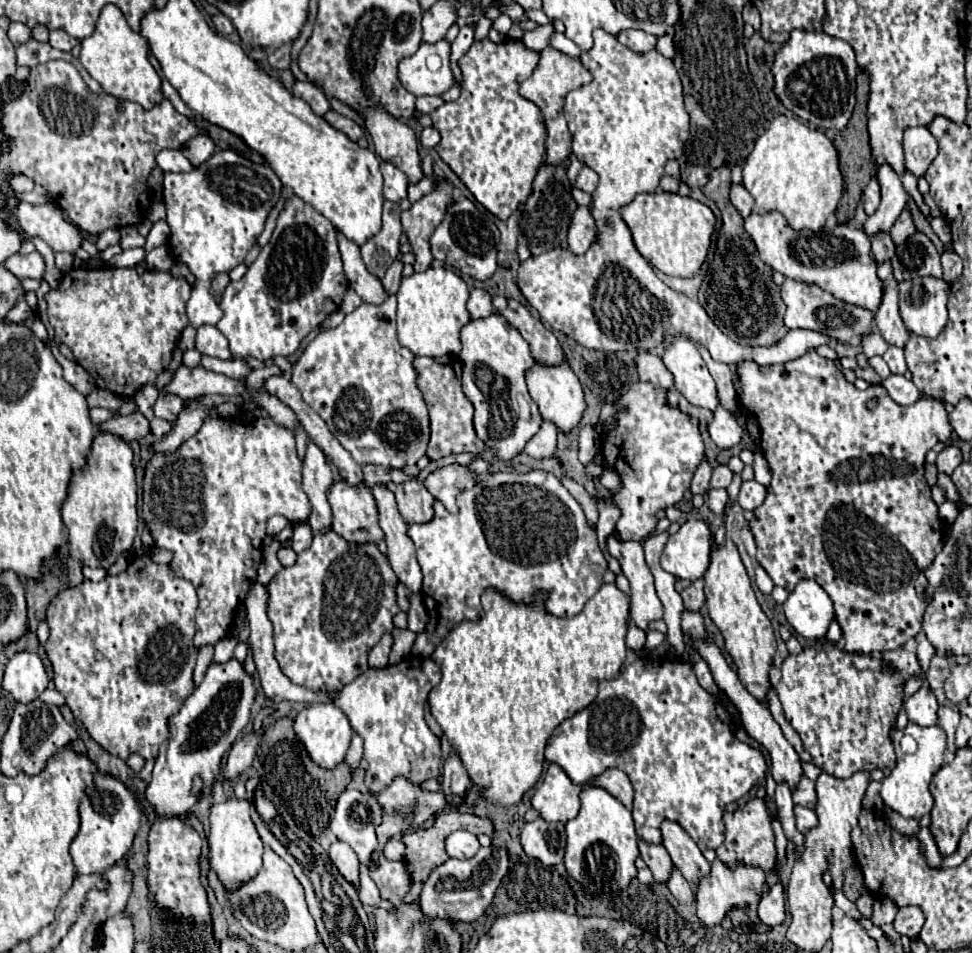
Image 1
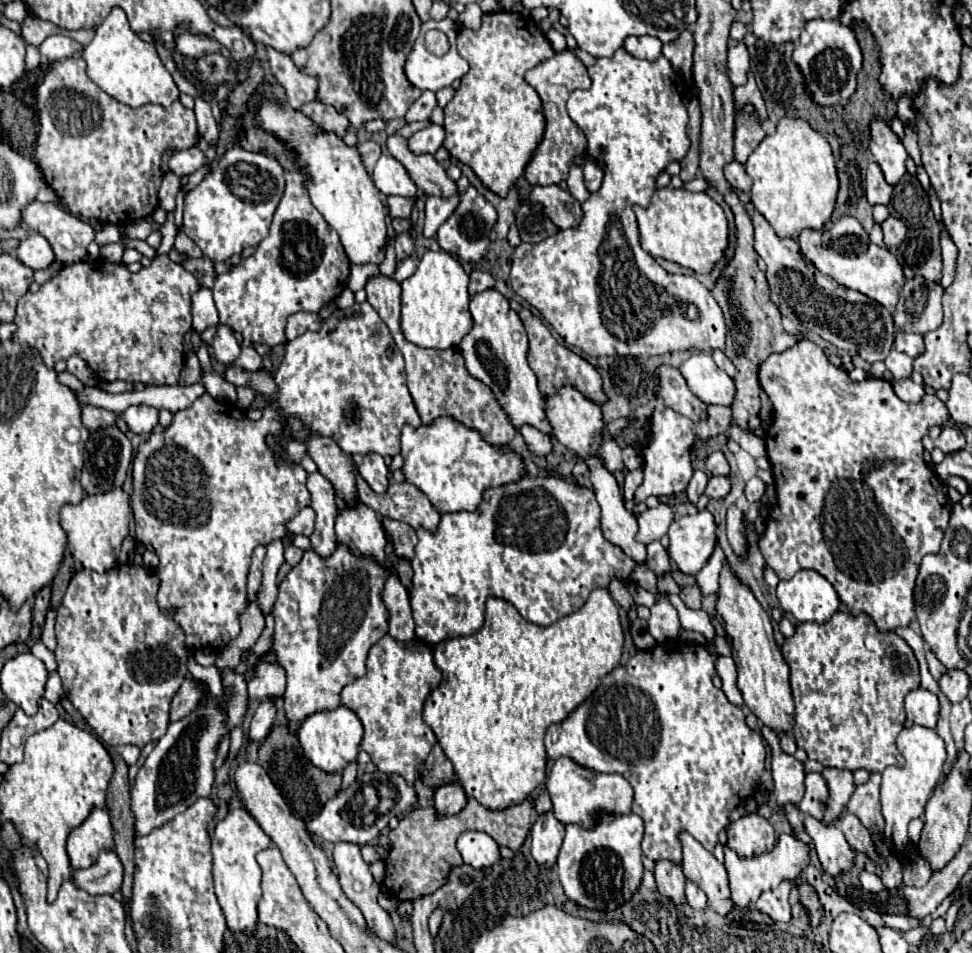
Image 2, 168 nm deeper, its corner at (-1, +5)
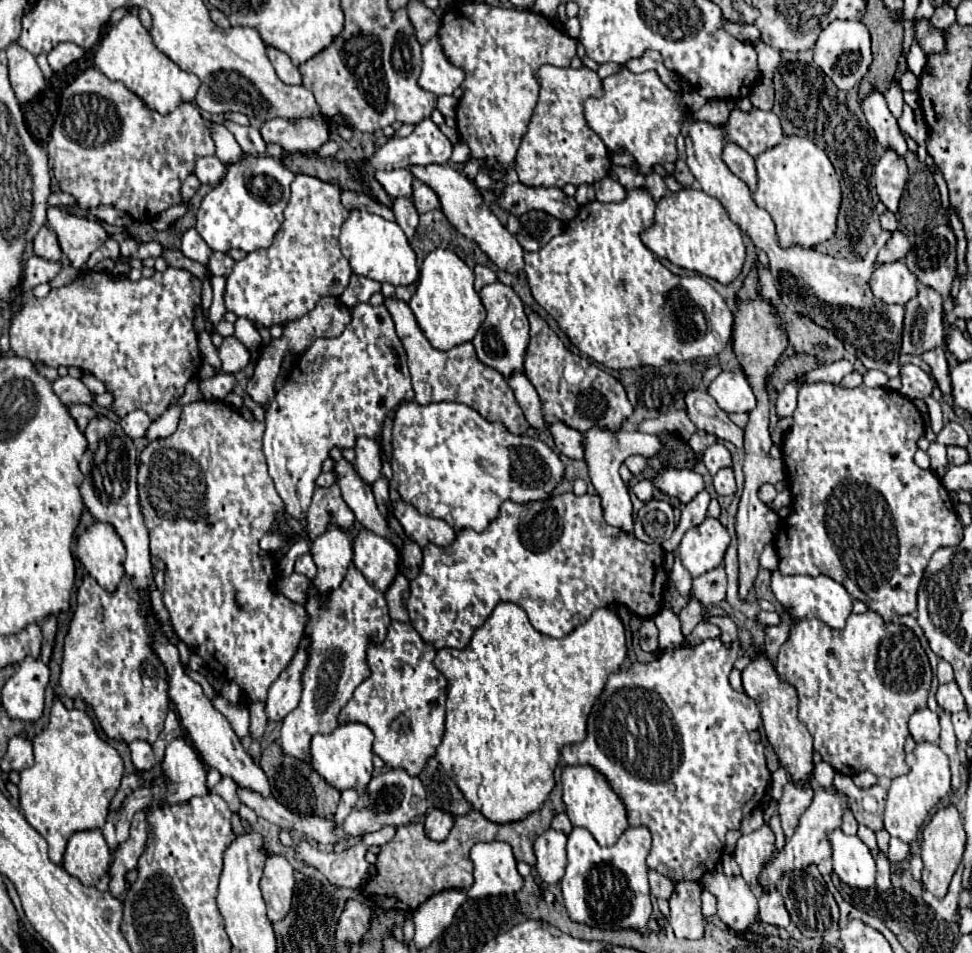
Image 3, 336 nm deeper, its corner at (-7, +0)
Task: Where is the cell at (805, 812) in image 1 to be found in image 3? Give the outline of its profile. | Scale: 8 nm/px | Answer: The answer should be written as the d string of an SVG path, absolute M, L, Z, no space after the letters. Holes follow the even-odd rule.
M835 829L827 835L833 849L833 871L849 887L869 889L875 885L875 859L869 847L857 835L845 835Z

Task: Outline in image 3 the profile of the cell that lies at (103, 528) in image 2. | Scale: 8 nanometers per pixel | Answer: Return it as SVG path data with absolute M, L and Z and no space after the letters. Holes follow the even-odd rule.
M95 521L77 539L77 557L97 583L113 591L123 579L125 547L111 523Z

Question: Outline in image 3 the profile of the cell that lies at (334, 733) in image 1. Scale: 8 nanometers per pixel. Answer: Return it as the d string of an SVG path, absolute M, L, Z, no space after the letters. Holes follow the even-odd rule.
M343 723L329 735L315 735L311 739L311 765L335 789L367 787L373 773L373 731L363 723Z

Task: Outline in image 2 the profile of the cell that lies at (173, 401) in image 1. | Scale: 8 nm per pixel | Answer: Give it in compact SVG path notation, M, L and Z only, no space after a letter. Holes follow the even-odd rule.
M129 406L123 412L123 420L127 422L129 430L135 434L149 434L157 426L157 408L149 406Z

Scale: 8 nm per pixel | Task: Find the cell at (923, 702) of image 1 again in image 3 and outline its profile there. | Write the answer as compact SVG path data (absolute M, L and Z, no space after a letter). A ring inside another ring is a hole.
M919 709L909 719L909 733L917 743L919 741L935 743L939 739L939 731L941 731L939 715L931 709Z

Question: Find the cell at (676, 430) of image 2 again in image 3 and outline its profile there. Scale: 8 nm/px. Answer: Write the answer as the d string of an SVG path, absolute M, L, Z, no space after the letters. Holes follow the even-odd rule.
M665 467L653 479L653 485L667 493L669 497L677 497L681 503L689 503L703 487L703 477L691 469L675 469Z

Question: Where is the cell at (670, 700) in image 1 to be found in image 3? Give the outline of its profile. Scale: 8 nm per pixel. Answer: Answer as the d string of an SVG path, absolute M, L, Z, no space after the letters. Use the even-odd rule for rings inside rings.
M707 639L695 647L679 647L675 651L665 651L651 663L633 663L627 671L613 673L609 677L603 693L595 701L593 711L587 719L587 737L581 743L565 745L561 749L561 759L565 761L565 765L591 765L607 777L607 781L619 793L619 797L625 799L627 817L631 821L629 823L631 827L647 825L651 829L653 847L651 847L651 853L647 857L647 865L651 869L659 871L661 875L669 877L671 881L683 881L683 879L685 881L699 881L703 877L703 871L713 871L721 859L723 849L725 849L725 833L729 829L739 829L745 803L751 801L753 797L761 799L765 795L769 781L771 781L771 773L765 765L765 745L761 741L751 741L751 737L749 737L749 733L759 727L759 719L761 719L759 709L751 697L747 697L745 693L737 693L729 687L729 673L731 673L737 657L739 657L739 643L737 641L733 643L731 649L727 649L719 639L715 639L715 641Z

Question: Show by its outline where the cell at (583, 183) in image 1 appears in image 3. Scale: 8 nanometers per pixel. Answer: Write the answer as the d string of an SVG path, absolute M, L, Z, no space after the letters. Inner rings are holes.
M609 175L603 177L601 181L593 183L593 187L597 191L597 201L603 201L603 203L617 203L625 195L625 187L621 183L617 183L615 179L611 179Z

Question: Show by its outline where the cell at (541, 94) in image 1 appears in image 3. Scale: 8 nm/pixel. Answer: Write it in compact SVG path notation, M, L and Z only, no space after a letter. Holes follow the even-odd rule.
M543 65L535 73L535 79L541 87L541 93L515 157L519 181L529 187L563 189L567 183L573 183L577 187L581 183L595 183L603 179L603 175L607 175L611 169L611 159L607 147L603 147L603 141L587 127L583 119L583 101L587 97L603 95L601 79L597 73L589 67L561 69Z

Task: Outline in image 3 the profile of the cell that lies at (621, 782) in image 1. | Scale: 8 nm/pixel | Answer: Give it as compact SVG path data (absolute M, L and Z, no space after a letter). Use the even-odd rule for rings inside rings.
M567 765L561 773L561 785L563 785L565 813L569 813L571 823L575 827L589 829L601 847L609 847L611 843L615 843L619 835L629 827L627 809L621 797L609 785L607 777L601 775L597 769L589 765Z

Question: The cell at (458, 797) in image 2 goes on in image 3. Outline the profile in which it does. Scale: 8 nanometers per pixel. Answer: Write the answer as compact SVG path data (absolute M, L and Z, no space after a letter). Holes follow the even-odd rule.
M429 811L427 819L425 819L427 837L433 841L443 841L451 831L453 821L455 821L453 815L447 811Z

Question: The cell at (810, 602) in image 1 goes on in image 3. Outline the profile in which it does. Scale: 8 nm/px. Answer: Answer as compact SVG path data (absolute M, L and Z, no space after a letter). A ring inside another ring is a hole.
M775 571L771 577L771 589L773 589L777 601L783 605L783 609L789 611L795 619L815 617L831 629L843 627L845 619L851 613L851 605L853 605L845 587L835 583L831 577L825 577L825 575L819 575L819 577L783 577L779 571Z

